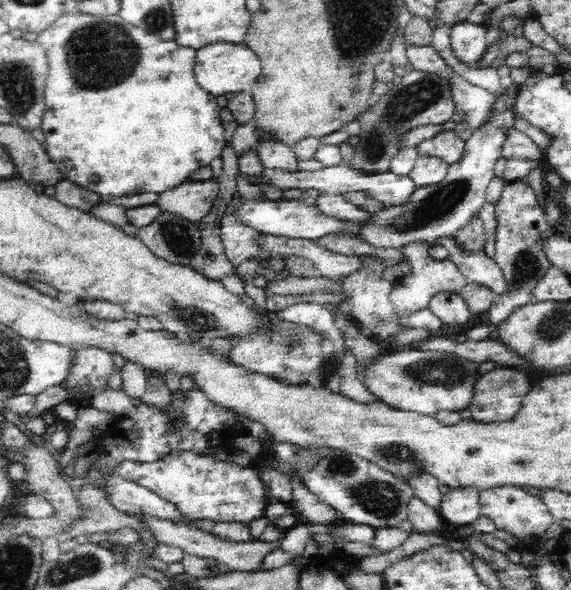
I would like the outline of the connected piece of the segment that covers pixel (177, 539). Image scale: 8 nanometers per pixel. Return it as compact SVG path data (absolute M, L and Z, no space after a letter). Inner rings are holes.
M144 518L140 521L146 526L146 529L150 529L152 535L158 541L158 543L167 543L168 545L175 545L180 549L183 549L188 555L197 555L198 557L209 557L210 559L217 559L228 565L230 571L245 571L253 572L262 570L262 562L264 557L272 551L281 547L279 540L275 542L263 542L262 540L250 540L247 542L235 542L229 539L222 539L209 531L202 531L198 528L192 528L190 526L182 524L172 524L166 520L160 520L158 518Z

